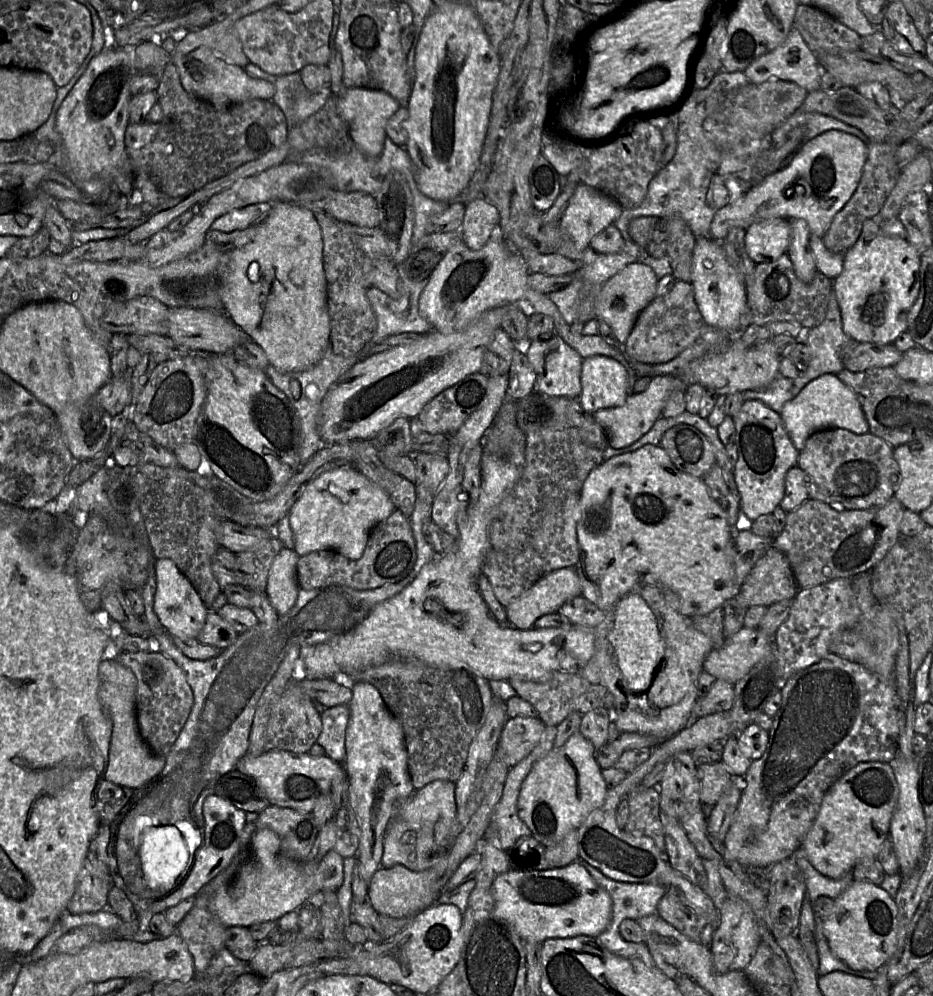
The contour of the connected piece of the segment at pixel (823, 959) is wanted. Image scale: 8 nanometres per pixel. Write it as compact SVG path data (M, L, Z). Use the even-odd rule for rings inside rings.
M815 914L815 941L819 955L819 968L817 973L819 976L839 971L861 978L874 980L877 976L877 970L859 971L853 970L846 963L836 957L831 951L828 941L823 934L823 919Z

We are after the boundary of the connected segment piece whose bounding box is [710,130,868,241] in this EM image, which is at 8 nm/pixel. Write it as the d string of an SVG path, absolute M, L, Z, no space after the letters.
M828 130L802 145L790 162L776 173L754 185L741 199L719 209L711 223L711 238L723 241L732 228L747 229L751 224L767 219L804 219L811 234L825 235L835 215L845 206L855 192L868 156L868 144L857 136L840 131Z

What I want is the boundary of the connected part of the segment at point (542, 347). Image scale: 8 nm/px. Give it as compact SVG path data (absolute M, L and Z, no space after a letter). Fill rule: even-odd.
M559 335L548 340L525 341L525 352L536 374L535 390L548 396L579 399L581 394L581 373L583 358Z

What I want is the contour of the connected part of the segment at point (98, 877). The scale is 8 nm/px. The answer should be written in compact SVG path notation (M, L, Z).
M87 856L67 911L72 914L83 914L109 908L108 895L113 883L110 871L95 869Z

